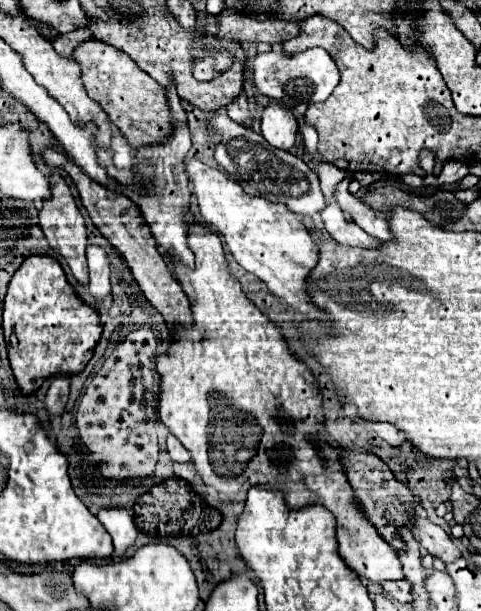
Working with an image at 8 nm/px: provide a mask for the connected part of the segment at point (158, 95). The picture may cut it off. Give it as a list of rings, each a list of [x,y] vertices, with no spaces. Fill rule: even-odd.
[[[92,39],[80,43],[73,50],[73,60],[81,66],[81,80],[89,98],[99,102],[131,146],[139,148],[143,144],[155,144],[155,140],[163,140],[163,136],[167,136],[171,114],[167,112],[167,100],[163,100],[163,88],[125,52]]]

